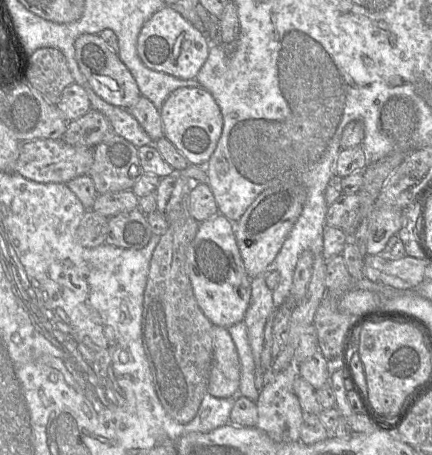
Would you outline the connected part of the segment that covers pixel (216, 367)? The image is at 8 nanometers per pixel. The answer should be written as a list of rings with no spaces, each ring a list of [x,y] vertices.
[[[213,325],[213,362],[207,390],[217,398],[239,393],[241,364],[235,344],[227,328]]]

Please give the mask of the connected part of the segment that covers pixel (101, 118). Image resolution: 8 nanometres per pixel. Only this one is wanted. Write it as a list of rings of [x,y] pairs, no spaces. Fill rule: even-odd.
[[[91,109],[84,116],[68,123],[61,140],[71,146],[95,147],[110,131],[107,117]]]

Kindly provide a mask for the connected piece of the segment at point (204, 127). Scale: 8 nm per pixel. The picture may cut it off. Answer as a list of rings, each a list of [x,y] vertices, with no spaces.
[[[180,87],[168,96],[160,113],[164,137],[185,156],[189,165],[205,167],[223,130],[223,116],[213,95],[203,87]]]

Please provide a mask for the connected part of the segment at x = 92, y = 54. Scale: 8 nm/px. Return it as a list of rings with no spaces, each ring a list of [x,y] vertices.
[[[82,34],[74,43],[75,58],[80,71],[94,92],[106,102],[120,108],[130,109],[140,98],[141,93],[130,70],[121,61],[99,34]]]

